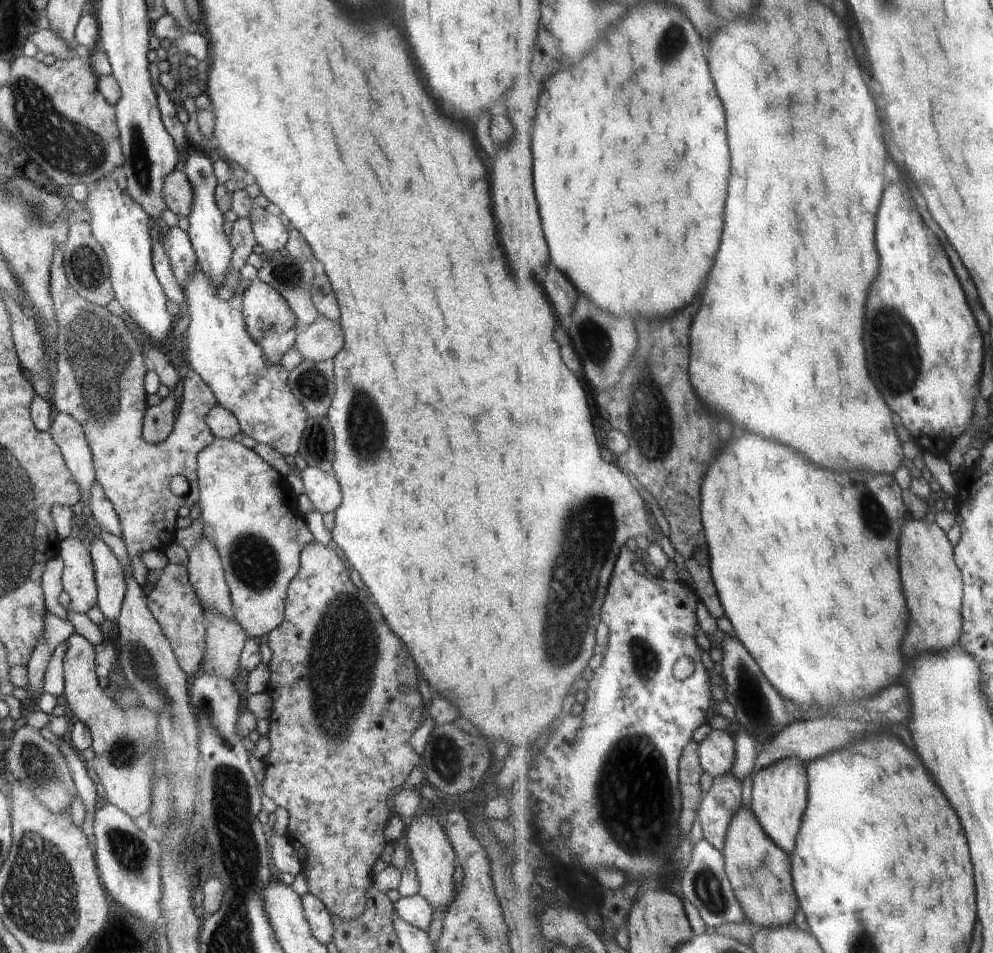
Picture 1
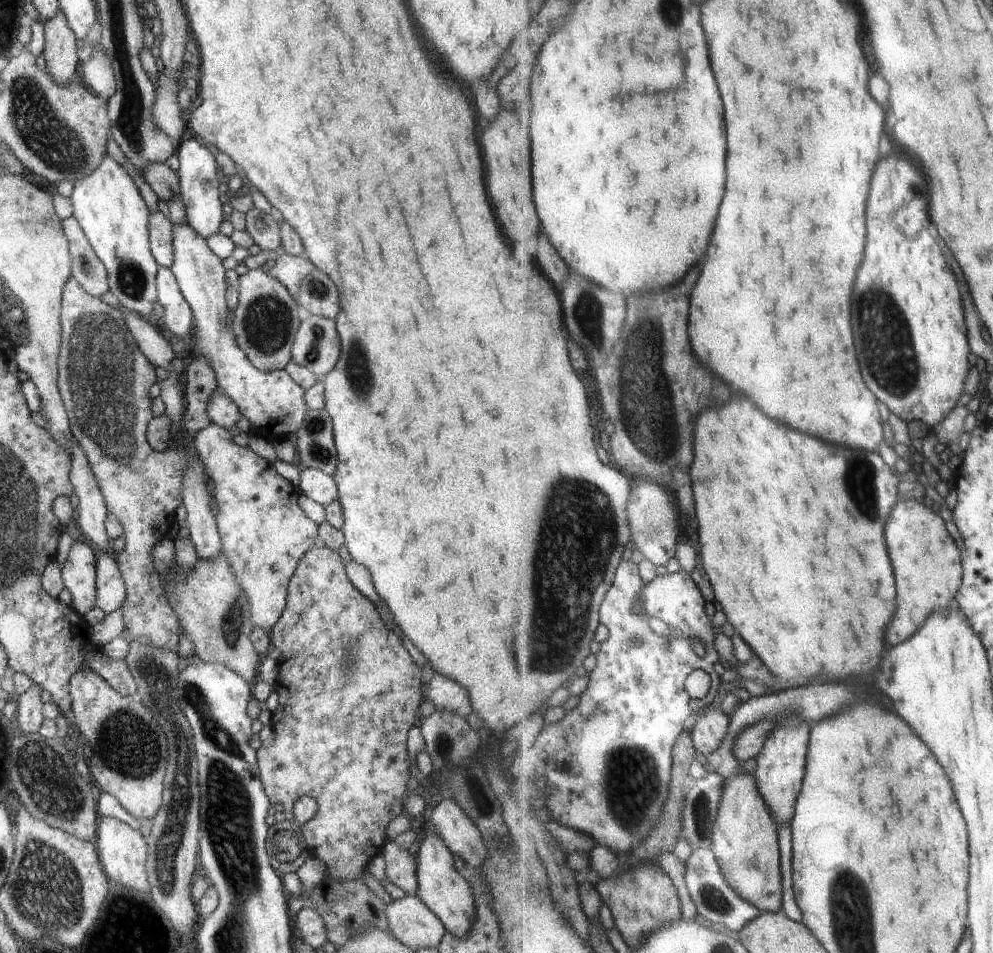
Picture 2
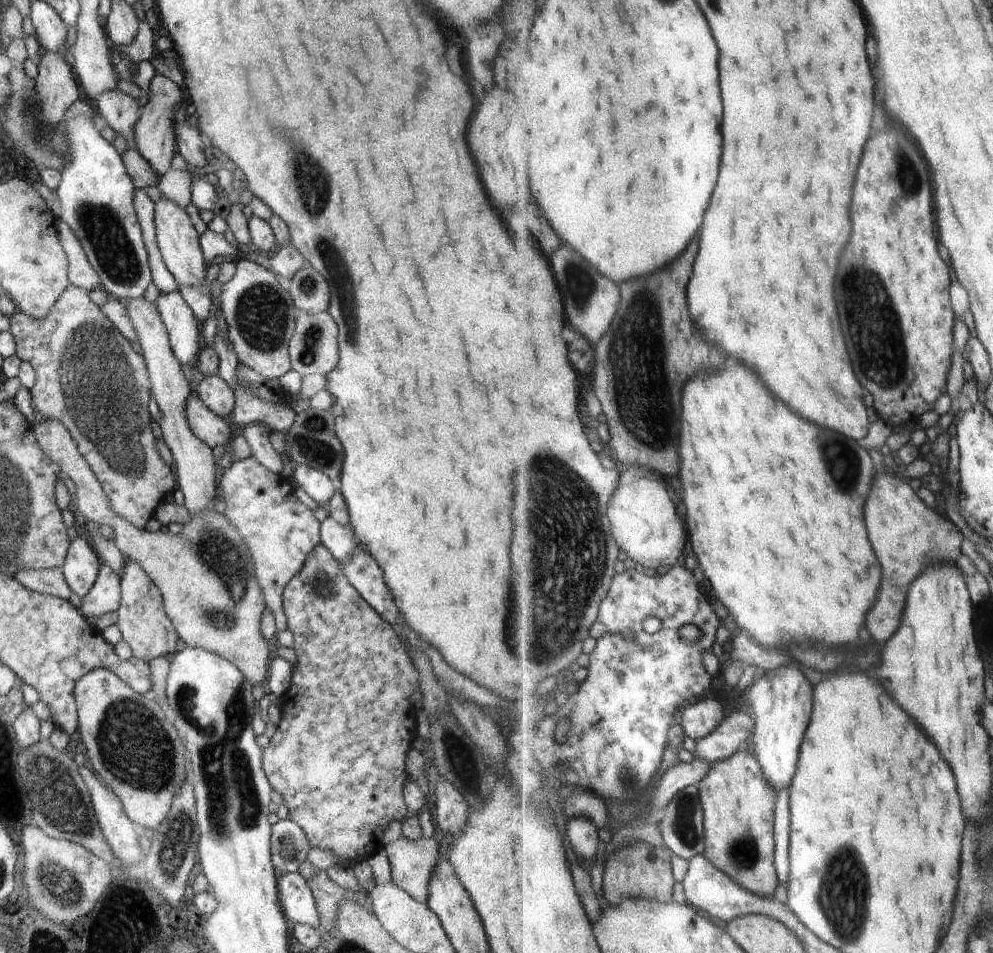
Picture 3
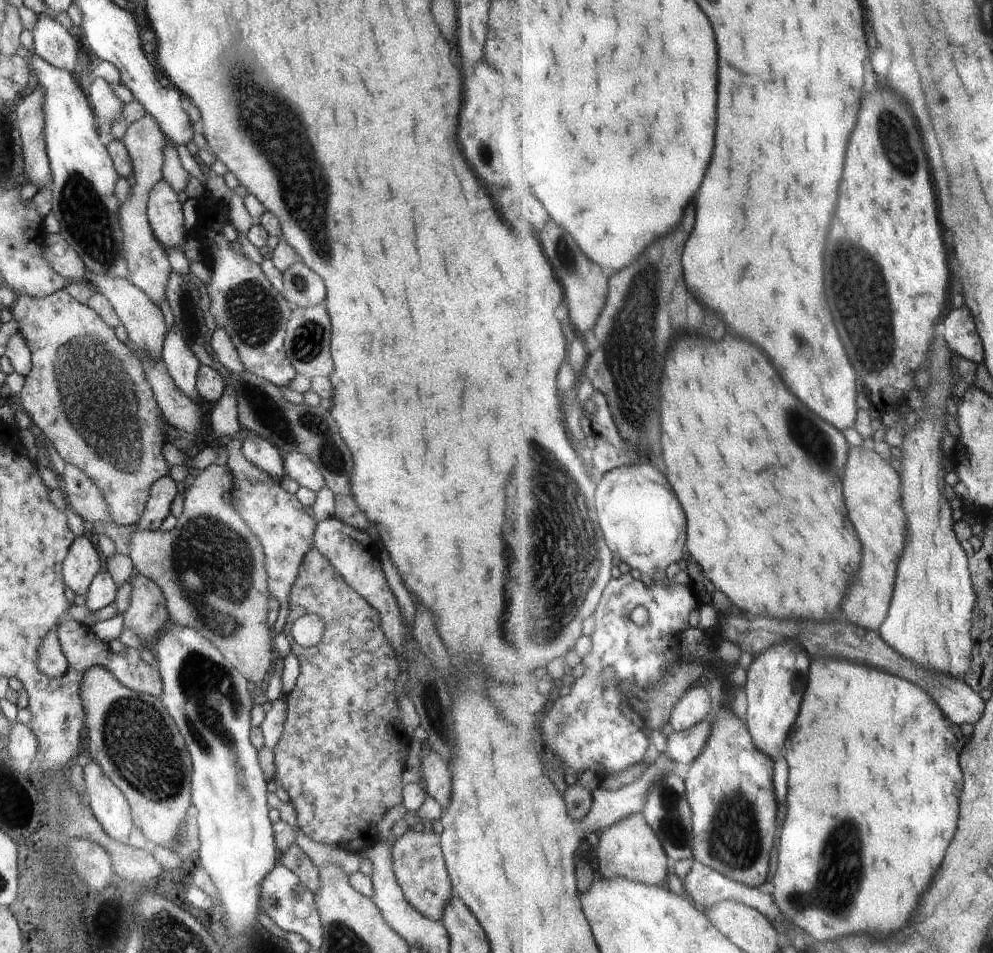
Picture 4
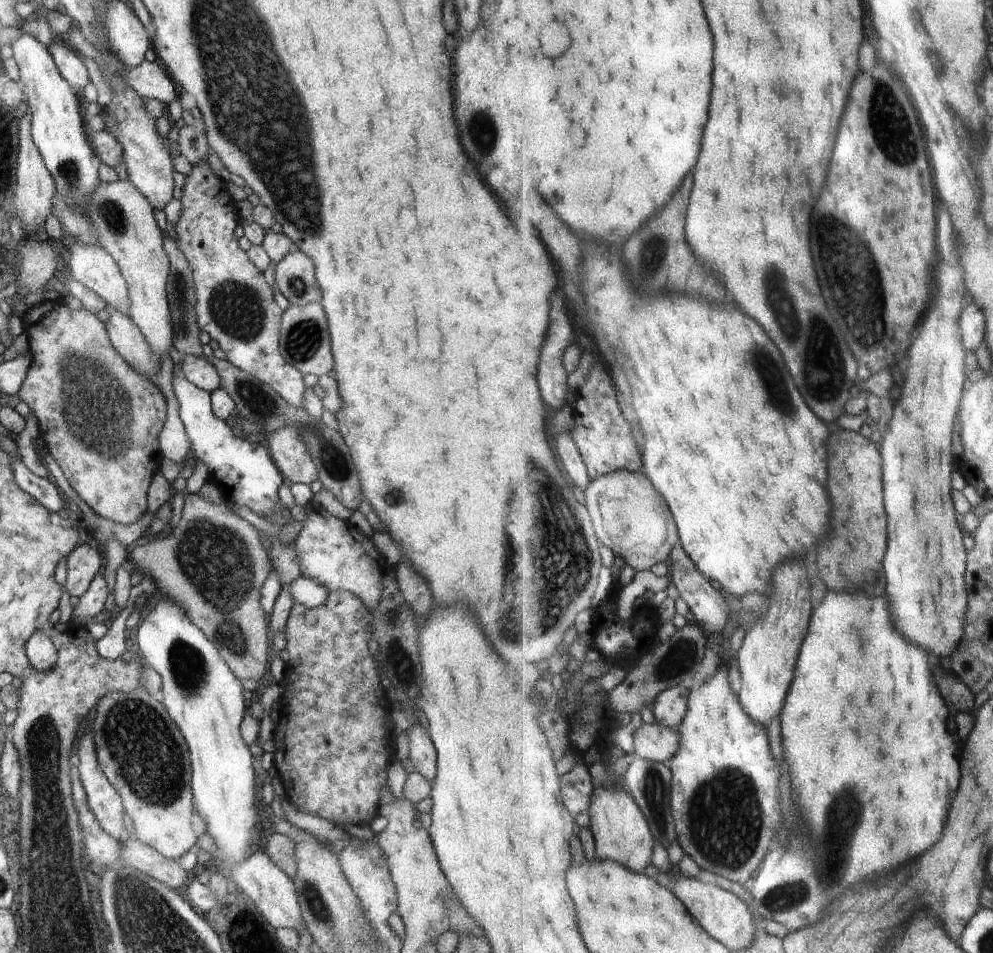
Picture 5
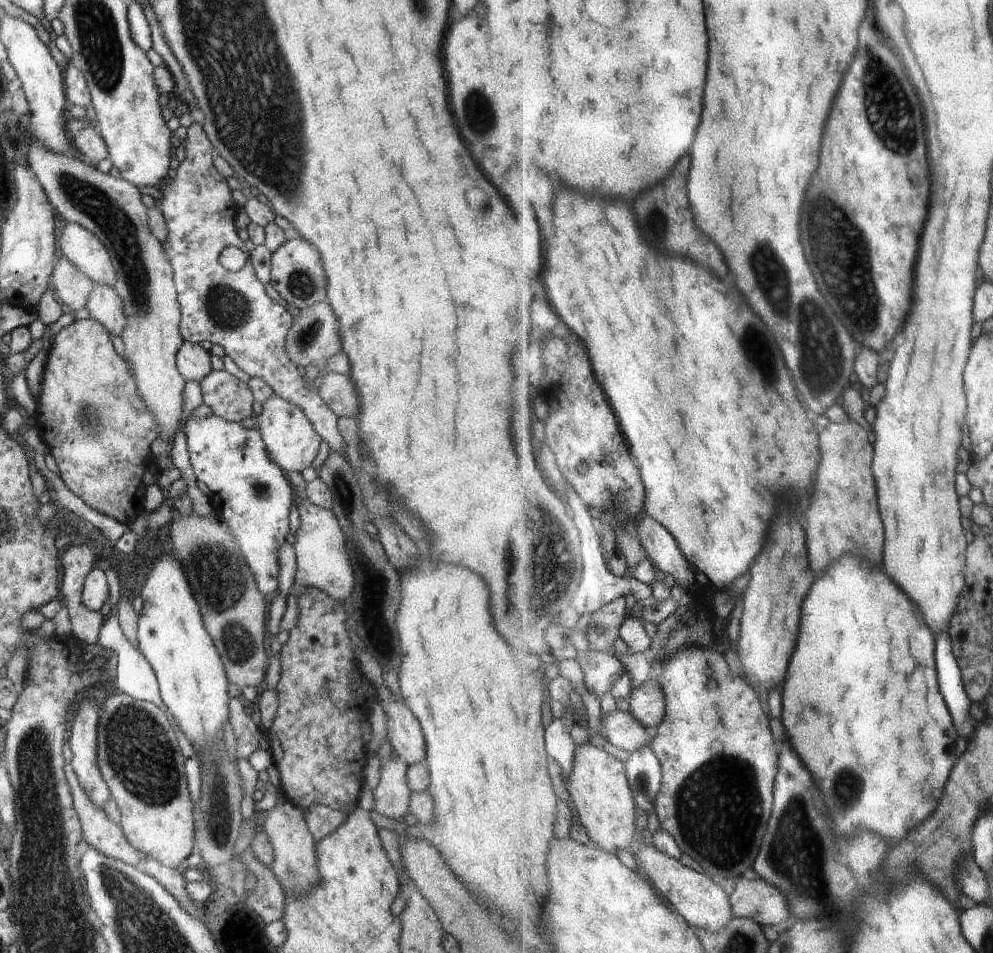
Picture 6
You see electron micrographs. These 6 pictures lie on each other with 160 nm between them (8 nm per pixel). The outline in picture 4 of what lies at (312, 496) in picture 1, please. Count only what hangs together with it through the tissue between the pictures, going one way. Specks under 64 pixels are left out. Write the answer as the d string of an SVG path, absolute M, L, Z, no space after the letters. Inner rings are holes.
M288 452L282 454L282 464L286 478L294 480L300 487L312 490L315 493L325 486L324 478L318 468L308 459L308 456L300 452Z

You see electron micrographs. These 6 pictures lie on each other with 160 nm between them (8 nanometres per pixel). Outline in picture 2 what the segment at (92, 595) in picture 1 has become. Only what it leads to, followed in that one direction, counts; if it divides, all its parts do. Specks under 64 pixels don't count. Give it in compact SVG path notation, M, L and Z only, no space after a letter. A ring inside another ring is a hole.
M75 541L61 570L64 587L72 595L71 608L80 616L96 602L96 550L90 543Z

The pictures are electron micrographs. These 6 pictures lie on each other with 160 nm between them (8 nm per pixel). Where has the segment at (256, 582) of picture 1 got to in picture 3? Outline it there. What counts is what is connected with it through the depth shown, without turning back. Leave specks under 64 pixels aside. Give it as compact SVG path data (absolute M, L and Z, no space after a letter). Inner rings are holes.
M196 395L188 396L184 406L188 428L211 449L226 446L232 440L229 420L214 414ZM252 456L232 463L226 470L220 470L218 488L223 497L220 508L224 516L248 544L254 560L256 580L264 594L267 609L272 610L276 630L285 631L288 626L282 594L292 578L304 567L308 554L321 544L321 522L296 497L288 479L268 472Z

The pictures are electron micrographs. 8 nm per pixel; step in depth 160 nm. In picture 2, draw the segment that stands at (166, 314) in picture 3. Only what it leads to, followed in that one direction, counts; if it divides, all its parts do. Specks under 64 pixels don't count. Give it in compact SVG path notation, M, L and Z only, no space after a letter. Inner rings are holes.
M159 268L156 276L156 294L157 302L164 308L164 314L160 320L163 326L168 328L178 339L185 339L188 335L194 338L194 324L192 324L194 322L194 314L192 314L190 306L182 297L178 282L176 282L176 278L174 278L170 268Z

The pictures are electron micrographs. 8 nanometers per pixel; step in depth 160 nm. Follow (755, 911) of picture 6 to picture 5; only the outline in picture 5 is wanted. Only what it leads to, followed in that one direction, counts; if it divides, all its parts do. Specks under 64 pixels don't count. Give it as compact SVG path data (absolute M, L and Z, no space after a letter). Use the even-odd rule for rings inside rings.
M830 592L824 606L816 608L812 632L804 642L804 656L800 656L800 676L796 676L792 700L788 700L788 708L781 717L796 802L804 814L800 816L802 832L792 836L788 848L774 850L759 875L747 885L752 896L749 905L752 914L797 932L832 912L834 904L850 888L900 870L940 842L954 794L962 786L964 740L952 716L932 680L928 652L908 642L896 628L888 598L876 598L866 592ZM864 822L866 828L874 830L876 838L880 836L880 842L874 842L878 844L874 848L876 860L862 860Z

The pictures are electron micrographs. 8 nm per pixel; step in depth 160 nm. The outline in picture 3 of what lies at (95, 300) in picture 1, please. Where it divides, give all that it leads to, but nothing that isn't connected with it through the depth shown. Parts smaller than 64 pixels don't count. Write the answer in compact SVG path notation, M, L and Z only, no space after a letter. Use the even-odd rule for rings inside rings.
M62 221L56 222L55 226L60 246L62 246L64 254L66 254L69 282L87 292L94 289L102 289L100 278L94 272L94 268L90 266L90 262L88 262L86 254L84 254L84 248L82 248L78 238L74 236L74 232Z

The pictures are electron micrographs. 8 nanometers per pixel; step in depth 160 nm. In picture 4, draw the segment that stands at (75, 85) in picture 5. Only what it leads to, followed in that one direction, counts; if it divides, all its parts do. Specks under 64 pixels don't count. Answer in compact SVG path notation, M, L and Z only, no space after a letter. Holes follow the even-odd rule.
M38 15L38 22L32 30L34 50L45 62L60 70L66 70L72 76L76 72L78 48L80 44L76 34L65 30L54 18Z

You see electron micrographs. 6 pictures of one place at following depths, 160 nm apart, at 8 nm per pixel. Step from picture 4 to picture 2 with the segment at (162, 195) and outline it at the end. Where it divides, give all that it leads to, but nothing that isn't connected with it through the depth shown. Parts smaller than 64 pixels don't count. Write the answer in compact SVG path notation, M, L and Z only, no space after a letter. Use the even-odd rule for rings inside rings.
M172 224L172 274L192 314L194 314L194 352L202 356L216 374L218 391L232 398L241 416L248 418L252 431L274 443L280 438L293 438L298 426L306 418L308 408L304 390L292 380L285 370L262 372L238 348L230 332L227 285L222 260L210 251L206 239L188 224Z

